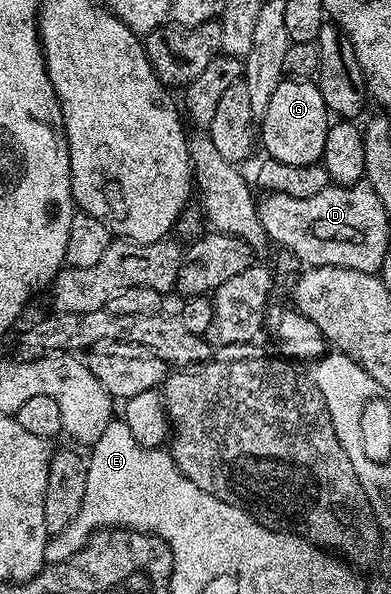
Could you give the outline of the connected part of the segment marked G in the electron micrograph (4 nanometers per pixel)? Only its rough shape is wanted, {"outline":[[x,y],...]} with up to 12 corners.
{"outline":[[284,78],[261,123],[270,159],[322,161],[318,83]]}

